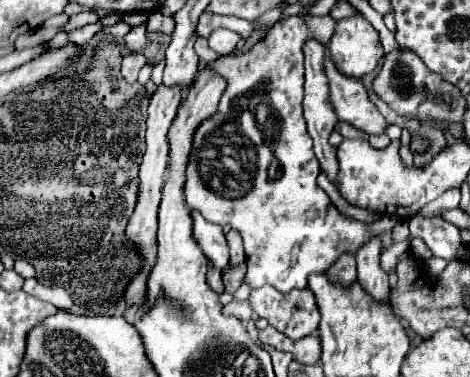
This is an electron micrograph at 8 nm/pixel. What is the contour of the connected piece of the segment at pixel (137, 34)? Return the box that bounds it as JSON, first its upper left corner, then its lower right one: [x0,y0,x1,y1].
[123,24,147,51]

